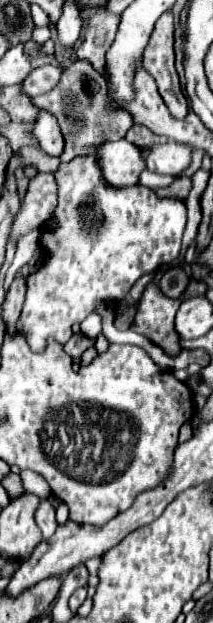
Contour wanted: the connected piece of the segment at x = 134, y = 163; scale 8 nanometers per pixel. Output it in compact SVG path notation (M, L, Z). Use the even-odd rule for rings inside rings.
M126 138L102 144L96 158L102 168L102 178L110 186L134 186L138 184L140 172L146 168L142 152Z

